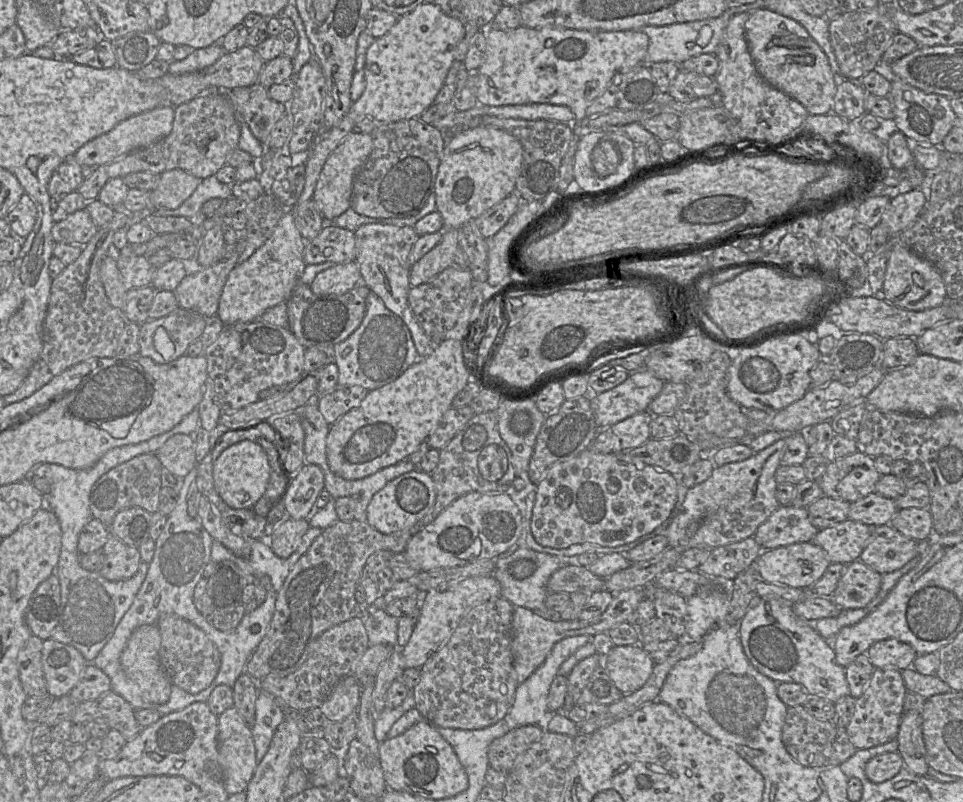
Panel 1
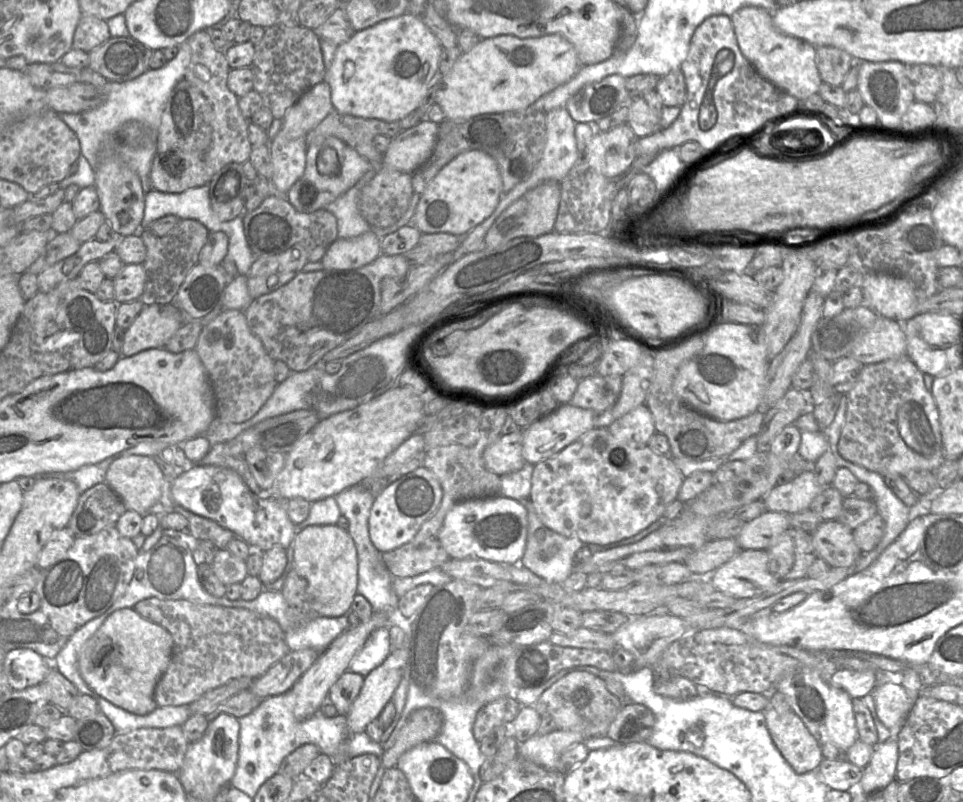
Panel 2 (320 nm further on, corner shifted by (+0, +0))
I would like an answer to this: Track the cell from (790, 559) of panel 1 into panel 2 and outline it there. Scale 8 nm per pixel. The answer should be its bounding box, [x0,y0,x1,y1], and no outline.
[710,549,781,599]

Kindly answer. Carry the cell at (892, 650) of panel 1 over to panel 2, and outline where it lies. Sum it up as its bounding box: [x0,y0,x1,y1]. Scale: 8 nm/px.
[828,669,877,699]

